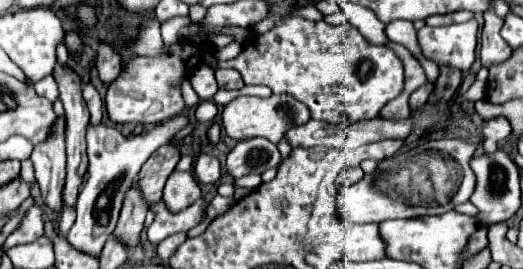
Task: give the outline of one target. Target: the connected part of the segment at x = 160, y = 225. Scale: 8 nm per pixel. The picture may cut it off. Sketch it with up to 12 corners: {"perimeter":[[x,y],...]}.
{"perimeter":[[159,201],[147,229],[151,243],[192,229],[201,221],[205,201],[171,213]]}

